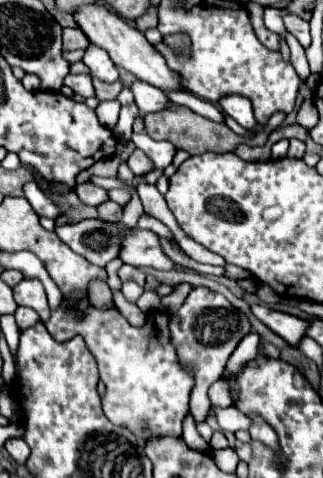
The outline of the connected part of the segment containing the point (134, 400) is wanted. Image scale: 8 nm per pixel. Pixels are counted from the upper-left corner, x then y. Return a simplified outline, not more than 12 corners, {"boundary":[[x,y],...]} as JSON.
{"boundary":[[63,308],[45,328],[81,334],[105,380],[105,416],[137,438],[181,436],[193,380],[169,316],[141,328],[117,308]]}

